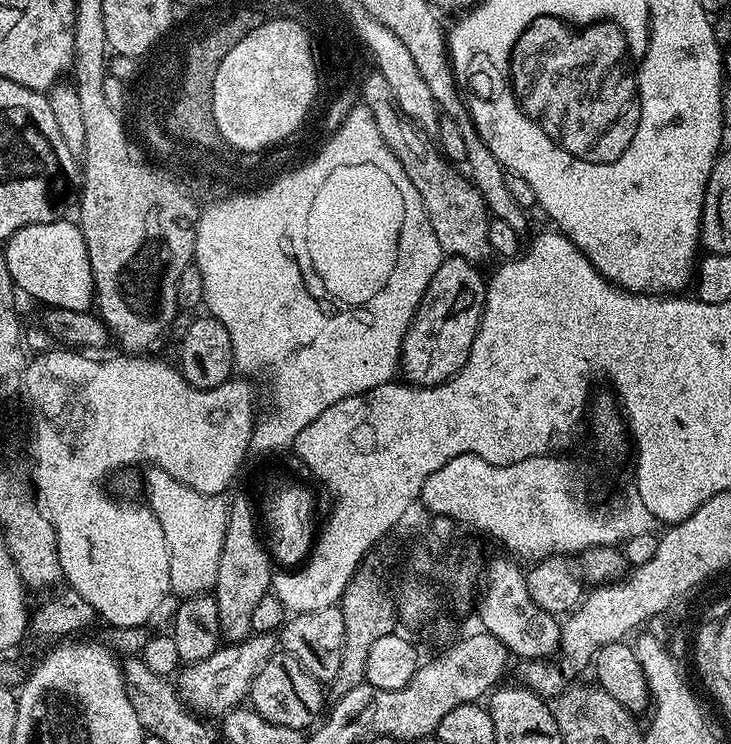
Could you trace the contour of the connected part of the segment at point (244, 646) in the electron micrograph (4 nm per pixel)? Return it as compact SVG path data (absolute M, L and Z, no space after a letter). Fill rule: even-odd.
M253 634L246 640L228 642L202 662L184 664L179 669L178 691L181 700L201 718L223 717L225 712L243 705L249 699L252 683L270 657L277 651L278 640L272 634Z

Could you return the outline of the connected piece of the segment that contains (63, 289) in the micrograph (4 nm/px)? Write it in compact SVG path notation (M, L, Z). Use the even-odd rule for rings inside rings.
M67 218L54 222L26 226L18 230L6 241L2 248L6 258L6 270L21 293L33 296L36 300L48 304L49 309L61 308L86 312L93 307L94 278L90 270L90 258L86 250L86 238L79 223L72 224Z

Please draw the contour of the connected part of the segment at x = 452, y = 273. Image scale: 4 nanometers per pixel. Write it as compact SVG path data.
M448 256L438 266L434 278L430 278L430 286L420 299L418 310L406 330L406 338L400 351L399 371L404 372L403 379L418 388L432 388L436 384L446 383L454 373L462 370L466 358L470 354L470 346L474 346L474 334L478 334L478 326L484 309L484 290L486 276L477 265L466 262L457 256Z

